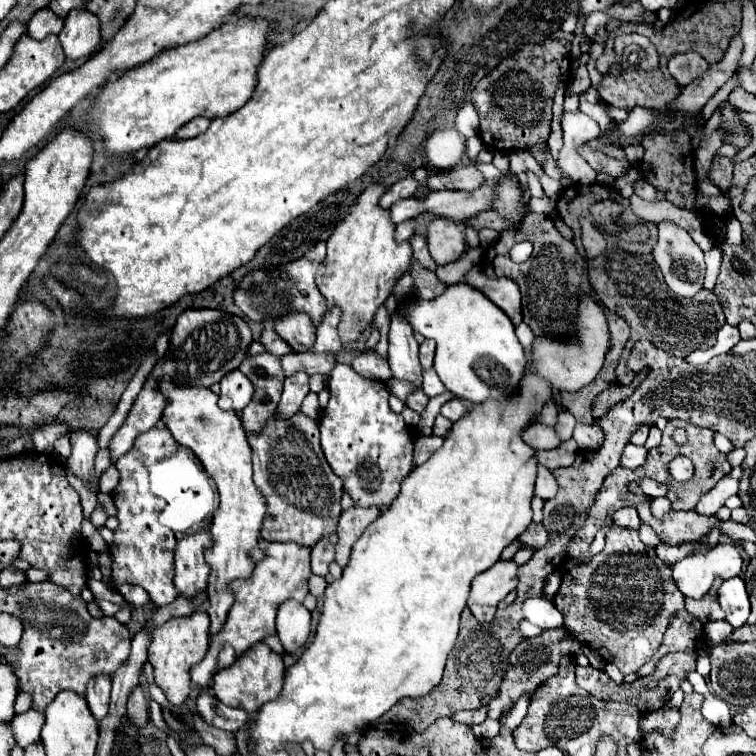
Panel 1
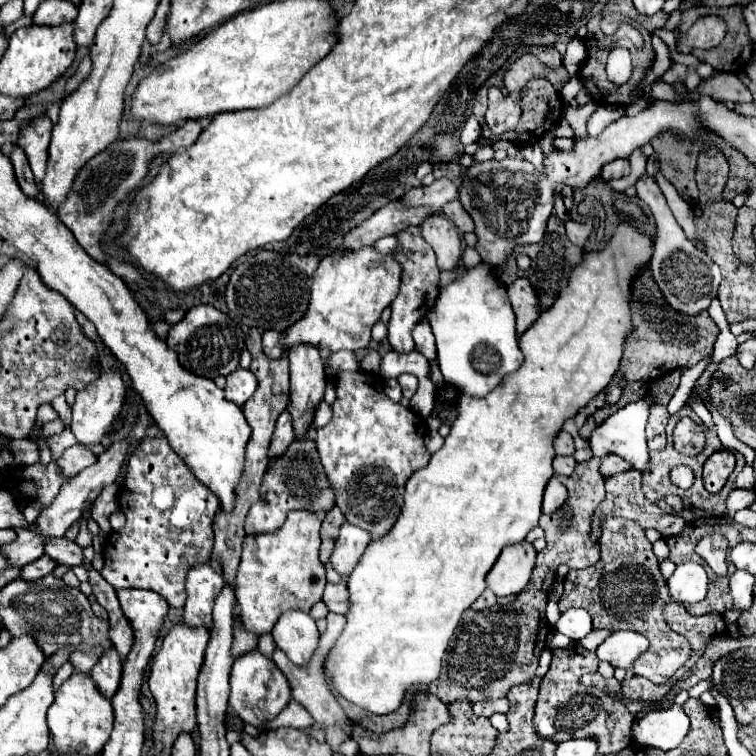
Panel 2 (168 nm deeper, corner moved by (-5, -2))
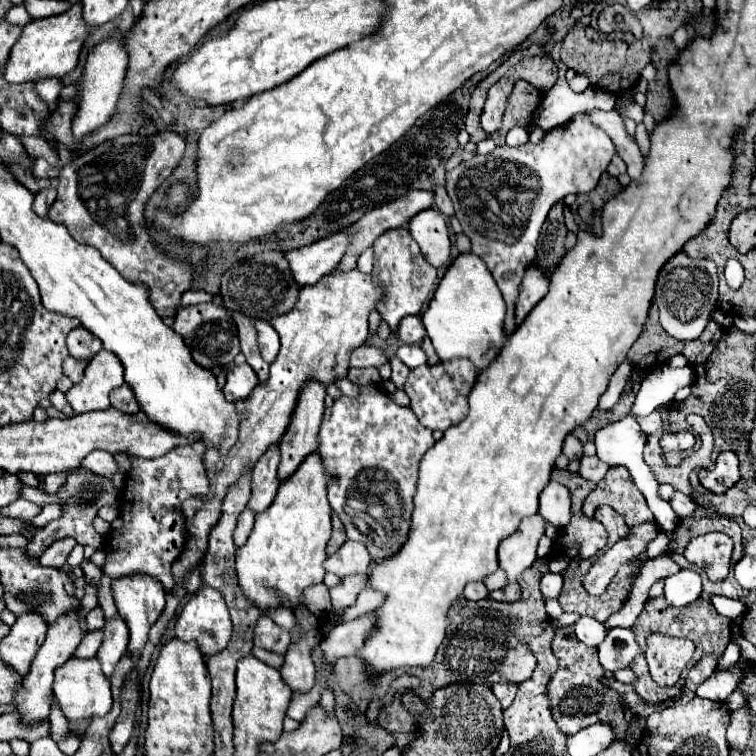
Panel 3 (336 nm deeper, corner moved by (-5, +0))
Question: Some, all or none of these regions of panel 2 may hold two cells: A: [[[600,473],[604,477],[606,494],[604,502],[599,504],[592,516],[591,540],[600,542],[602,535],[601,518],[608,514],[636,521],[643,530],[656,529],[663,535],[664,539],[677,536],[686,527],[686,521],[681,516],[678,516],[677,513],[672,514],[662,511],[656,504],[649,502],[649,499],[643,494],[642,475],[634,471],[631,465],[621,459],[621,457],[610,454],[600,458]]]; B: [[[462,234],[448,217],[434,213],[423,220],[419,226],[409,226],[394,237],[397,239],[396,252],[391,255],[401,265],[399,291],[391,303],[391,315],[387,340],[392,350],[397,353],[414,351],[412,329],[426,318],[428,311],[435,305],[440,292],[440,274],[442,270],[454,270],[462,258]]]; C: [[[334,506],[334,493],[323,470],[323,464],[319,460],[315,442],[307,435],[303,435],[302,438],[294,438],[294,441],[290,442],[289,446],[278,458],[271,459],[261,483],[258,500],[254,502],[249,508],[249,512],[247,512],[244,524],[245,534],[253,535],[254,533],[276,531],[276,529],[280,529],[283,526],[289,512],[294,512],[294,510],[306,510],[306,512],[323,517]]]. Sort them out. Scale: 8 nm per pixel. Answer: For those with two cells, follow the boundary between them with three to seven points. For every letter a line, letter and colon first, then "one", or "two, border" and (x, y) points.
A: two, border (631, 468), (617, 472), (604, 478)
B: two, border (419, 226), (420, 235), (432, 248), (436, 264), (441, 270)
C: one

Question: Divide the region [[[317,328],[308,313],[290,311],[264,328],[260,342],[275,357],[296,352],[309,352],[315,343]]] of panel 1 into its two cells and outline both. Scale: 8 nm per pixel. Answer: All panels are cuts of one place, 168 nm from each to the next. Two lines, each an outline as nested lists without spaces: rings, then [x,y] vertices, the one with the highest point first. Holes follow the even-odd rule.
[[[290,311],[271,325],[276,334],[290,344],[293,352],[309,352],[315,343],[317,328],[304,311]]]
[[[271,324],[264,328],[260,342],[263,343],[267,352],[278,358],[293,352],[290,344],[276,334],[276,330],[274,330]]]

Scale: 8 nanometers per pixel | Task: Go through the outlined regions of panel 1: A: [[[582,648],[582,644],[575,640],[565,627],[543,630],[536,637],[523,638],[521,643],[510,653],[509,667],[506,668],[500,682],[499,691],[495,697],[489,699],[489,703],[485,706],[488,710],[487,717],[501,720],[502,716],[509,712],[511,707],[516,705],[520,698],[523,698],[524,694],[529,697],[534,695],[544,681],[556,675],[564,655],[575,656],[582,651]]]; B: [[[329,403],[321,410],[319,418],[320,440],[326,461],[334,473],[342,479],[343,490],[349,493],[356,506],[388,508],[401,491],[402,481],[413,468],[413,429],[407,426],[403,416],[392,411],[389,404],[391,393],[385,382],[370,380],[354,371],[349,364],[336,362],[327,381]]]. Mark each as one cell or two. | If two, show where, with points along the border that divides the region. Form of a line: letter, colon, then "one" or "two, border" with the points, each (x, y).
A: one
B: one

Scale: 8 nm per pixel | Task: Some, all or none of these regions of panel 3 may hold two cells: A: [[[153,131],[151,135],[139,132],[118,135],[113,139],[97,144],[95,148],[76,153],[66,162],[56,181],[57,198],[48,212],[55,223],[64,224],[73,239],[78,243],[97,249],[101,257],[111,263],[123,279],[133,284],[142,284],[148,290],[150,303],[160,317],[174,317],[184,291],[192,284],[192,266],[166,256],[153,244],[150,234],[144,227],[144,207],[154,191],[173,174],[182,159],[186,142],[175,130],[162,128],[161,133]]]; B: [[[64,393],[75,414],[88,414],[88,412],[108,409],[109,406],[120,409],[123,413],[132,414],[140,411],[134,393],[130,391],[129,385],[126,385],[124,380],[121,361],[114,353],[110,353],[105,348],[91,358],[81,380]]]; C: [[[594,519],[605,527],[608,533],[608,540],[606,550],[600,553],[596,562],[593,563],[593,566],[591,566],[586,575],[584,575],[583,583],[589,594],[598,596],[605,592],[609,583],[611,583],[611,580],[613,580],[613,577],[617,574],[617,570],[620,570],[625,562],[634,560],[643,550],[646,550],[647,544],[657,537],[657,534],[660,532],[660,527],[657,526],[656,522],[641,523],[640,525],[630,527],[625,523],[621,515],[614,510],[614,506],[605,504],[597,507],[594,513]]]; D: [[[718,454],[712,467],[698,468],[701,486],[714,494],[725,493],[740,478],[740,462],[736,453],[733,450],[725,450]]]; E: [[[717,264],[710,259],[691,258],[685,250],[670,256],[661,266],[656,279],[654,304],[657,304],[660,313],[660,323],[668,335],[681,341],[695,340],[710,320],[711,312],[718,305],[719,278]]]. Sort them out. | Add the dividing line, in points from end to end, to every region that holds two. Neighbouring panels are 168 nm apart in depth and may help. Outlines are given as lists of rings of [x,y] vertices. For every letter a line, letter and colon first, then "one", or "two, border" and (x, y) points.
A: one
B: two, border (125, 384), (121, 384), (109, 393), (110, 405)
C: two, border (630, 527), (630, 531), (623, 538), (606, 548)
D: one
E: one

